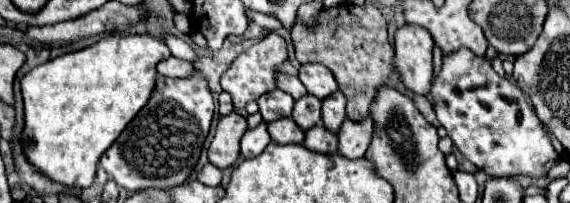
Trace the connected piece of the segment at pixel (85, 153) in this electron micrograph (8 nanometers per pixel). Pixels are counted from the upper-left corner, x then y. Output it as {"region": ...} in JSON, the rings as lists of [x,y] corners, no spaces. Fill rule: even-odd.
{"region":[[[130,35],[130,37],[104,37],[98,43],[74,51],[74,53],[64,53],[56,59],[50,59],[38,67],[34,67],[32,71],[28,71],[22,81],[20,81],[20,89],[22,89],[22,97],[24,97],[24,131],[22,131],[22,147],[24,147],[24,155],[28,159],[30,165],[34,165],[42,175],[46,175],[50,181],[54,183],[62,183],[66,187],[90,187],[96,179],[96,165],[100,161],[100,155],[118,139],[118,135],[124,131],[124,127],[130,123],[130,119],[134,119],[134,115],[146,105],[146,101],[150,99],[150,93],[154,89],[156,83],[156,63],[162,59],[170,57],[170,49],[166,47],[164,41],[150,37],[150,35]]]}

